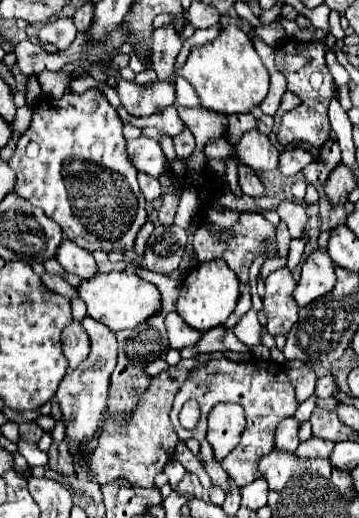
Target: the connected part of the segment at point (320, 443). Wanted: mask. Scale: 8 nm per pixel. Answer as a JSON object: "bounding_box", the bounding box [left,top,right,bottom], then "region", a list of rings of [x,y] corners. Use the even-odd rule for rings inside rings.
{"bounding_box":[296,435,336,457],"region":[[[312,435],[310,439],[300,443],[300,447],[296,449],[296,455],[298,457],[330,457],[334,445],[336,445],[334,441]]]}

